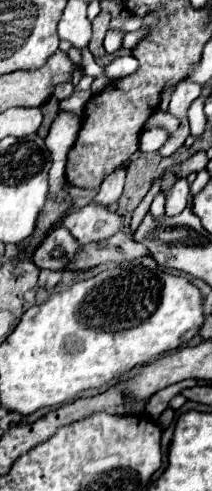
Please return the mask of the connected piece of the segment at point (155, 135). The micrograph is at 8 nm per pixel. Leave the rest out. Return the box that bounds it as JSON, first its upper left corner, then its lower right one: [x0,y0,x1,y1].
[141,128,167,152]

